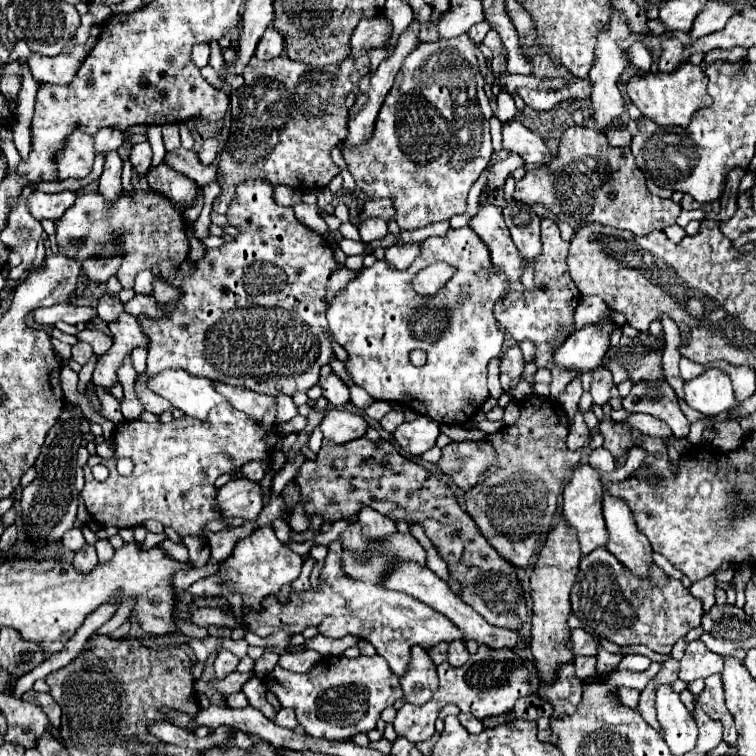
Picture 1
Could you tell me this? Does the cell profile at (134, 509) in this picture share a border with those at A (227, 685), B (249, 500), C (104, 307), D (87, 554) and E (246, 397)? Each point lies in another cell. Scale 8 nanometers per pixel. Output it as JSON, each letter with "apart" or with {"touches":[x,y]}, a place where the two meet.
{"A":"apart","B":{"touches":[216,506]},"C":"apart","D":"apart","E":{"touches":[242,411]}}

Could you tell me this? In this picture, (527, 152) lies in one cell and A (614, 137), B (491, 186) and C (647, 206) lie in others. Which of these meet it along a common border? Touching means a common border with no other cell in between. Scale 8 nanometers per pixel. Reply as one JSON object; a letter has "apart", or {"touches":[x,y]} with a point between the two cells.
{"A":"apart","B":{"touches":[516,154]},"C":{"touches":[545,163]}}

